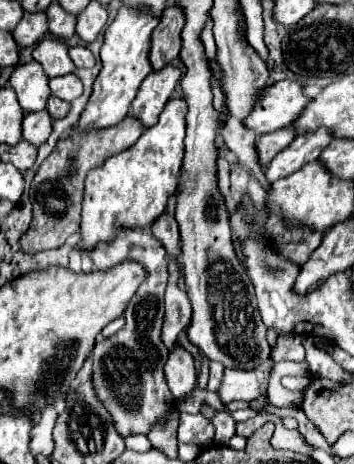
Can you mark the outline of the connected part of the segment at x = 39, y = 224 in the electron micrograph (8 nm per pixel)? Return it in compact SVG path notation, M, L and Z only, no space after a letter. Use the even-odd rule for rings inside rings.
M127 116L121 124L113 128L105 128L101 132L87 130L77 136L75 130L57 144L53 154L41 164L33 182L31 182L31 204L33 204L33 222L29 232L21 238L21 246L27 254L37 254L43 250L53 250L65 244L65 240L79 230L81 222L81 200L83 200L83 184L89 170L99 168L107 158L125 152L139 140L143 126Z

